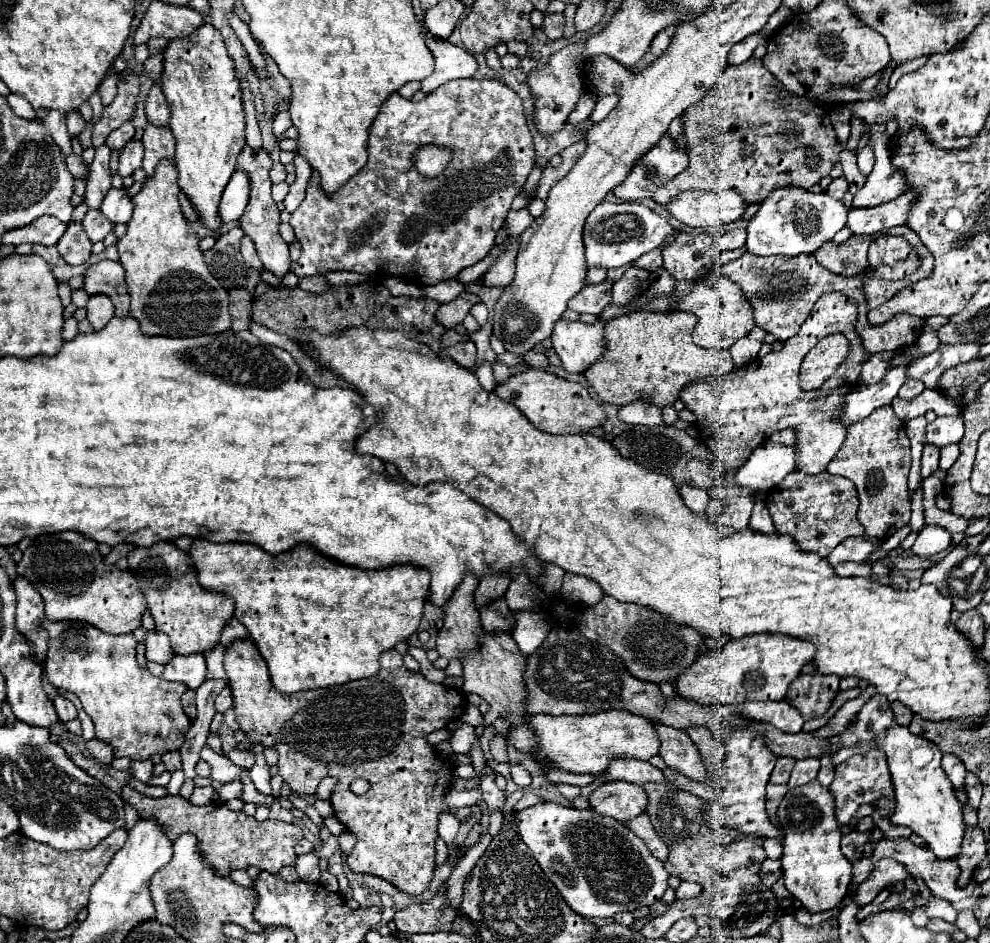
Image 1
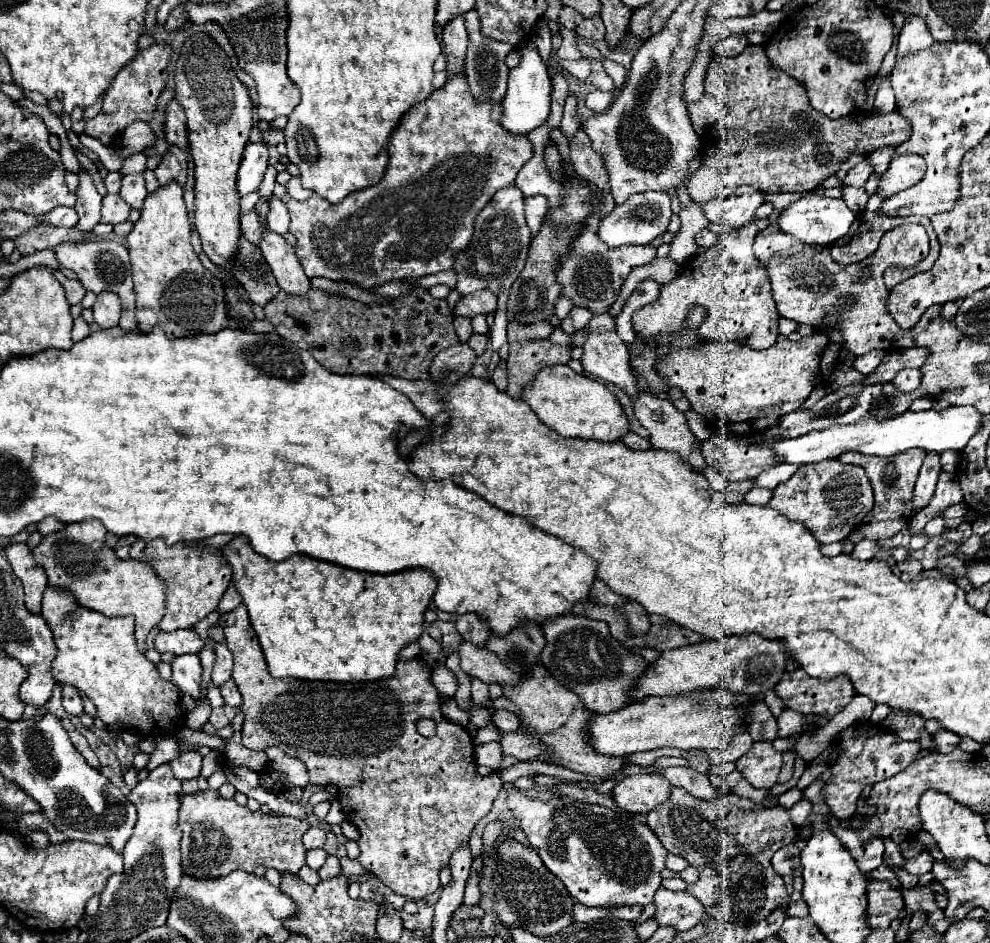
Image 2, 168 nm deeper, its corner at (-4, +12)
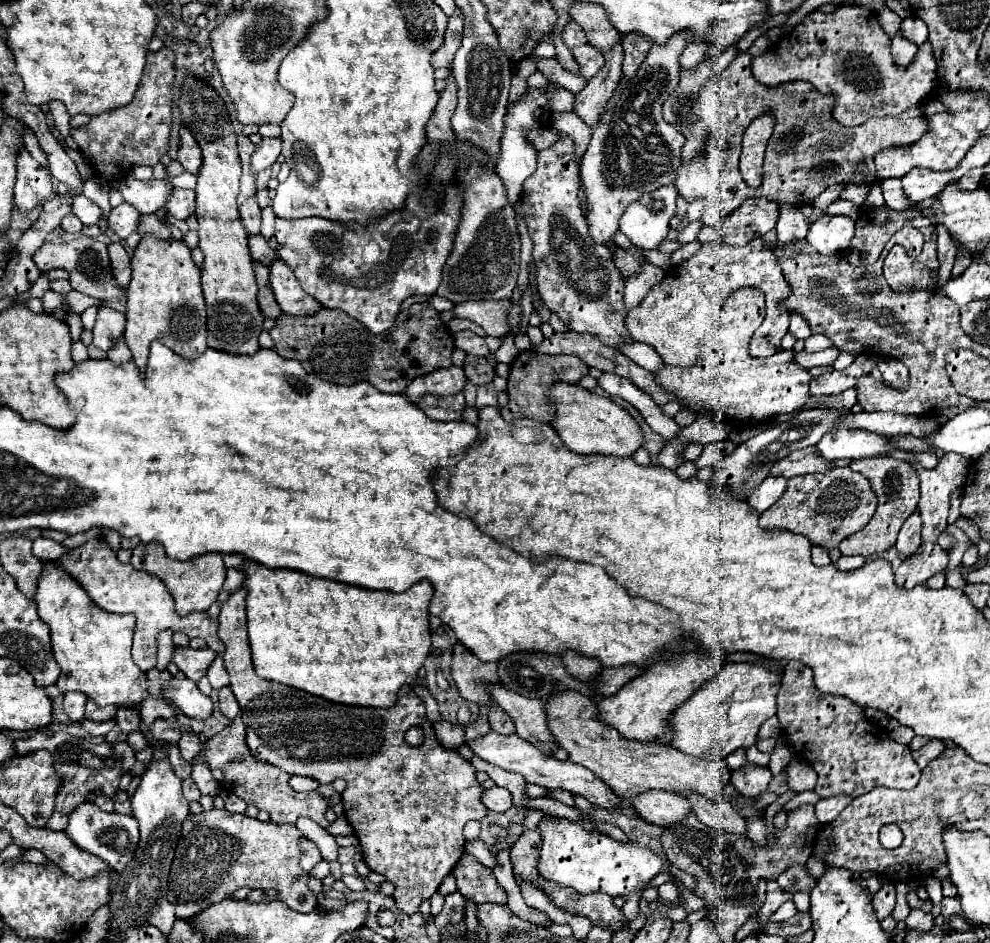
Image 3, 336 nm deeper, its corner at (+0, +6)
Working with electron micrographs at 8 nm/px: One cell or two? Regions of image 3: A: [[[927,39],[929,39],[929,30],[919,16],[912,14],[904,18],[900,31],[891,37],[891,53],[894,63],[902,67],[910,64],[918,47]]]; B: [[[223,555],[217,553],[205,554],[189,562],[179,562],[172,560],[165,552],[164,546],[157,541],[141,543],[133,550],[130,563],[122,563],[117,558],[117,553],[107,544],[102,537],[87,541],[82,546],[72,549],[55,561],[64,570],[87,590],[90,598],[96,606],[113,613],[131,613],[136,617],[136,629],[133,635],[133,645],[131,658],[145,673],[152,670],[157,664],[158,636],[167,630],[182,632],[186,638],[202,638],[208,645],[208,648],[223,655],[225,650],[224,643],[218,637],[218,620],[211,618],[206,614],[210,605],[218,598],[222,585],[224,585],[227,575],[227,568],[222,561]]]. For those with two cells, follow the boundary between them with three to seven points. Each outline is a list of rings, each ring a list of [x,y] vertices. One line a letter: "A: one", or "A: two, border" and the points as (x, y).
A: two, border (901, 30), (909, 39), (917, 47)
B: two, border (130, 563), (139, 570), (152, 573), (164, 584), (178, 614), (205, 612)

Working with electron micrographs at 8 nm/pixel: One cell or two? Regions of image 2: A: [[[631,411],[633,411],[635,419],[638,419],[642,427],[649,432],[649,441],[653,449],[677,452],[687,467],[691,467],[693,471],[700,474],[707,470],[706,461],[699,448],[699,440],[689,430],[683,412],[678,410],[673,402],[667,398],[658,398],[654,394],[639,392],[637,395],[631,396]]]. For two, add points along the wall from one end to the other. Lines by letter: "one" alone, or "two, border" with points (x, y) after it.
A: one

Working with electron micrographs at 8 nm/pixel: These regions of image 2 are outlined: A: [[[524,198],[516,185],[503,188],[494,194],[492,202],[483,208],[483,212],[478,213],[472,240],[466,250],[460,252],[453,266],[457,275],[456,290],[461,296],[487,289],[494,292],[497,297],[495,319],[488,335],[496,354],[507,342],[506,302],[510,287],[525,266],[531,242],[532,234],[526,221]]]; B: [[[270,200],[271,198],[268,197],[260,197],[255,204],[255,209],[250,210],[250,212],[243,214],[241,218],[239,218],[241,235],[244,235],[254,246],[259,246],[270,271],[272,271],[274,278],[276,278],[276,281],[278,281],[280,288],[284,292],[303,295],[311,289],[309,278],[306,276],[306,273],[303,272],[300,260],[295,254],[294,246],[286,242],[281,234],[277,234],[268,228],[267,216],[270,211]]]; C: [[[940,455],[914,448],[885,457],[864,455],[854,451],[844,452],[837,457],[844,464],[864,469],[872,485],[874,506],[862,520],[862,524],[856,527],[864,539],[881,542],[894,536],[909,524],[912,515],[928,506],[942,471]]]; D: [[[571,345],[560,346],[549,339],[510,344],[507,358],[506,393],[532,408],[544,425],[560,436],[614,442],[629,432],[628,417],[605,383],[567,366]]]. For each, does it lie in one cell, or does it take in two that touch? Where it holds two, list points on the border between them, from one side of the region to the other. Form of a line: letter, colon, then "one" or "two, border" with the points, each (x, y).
A: one
B: two, border (255, 209), (260, 223), (261, 238), (259, 245)
C: two, border (926, 452), (913, 488), (913, 514)
D: two, border (566, 365), (557, 363), (542, 367), (520, 390), (520, 398)

